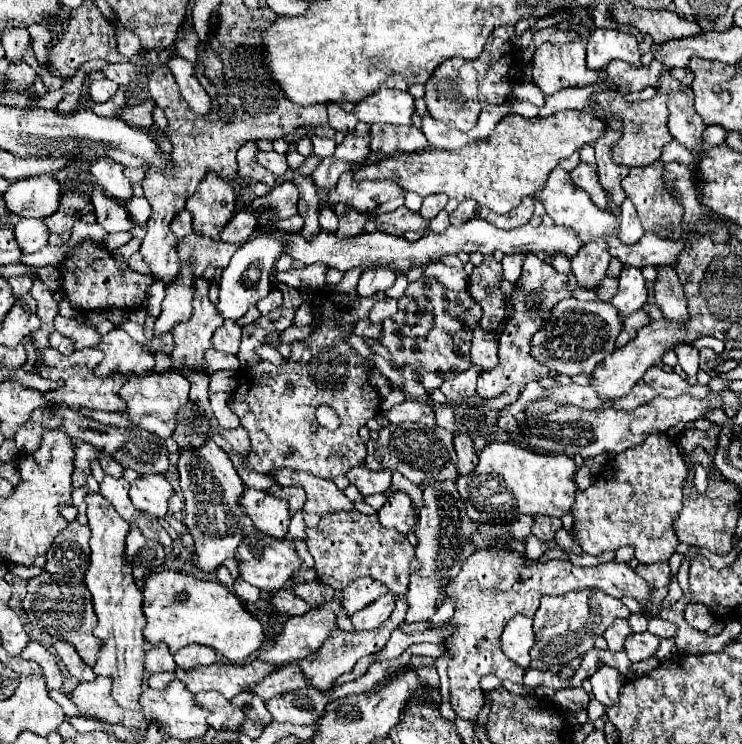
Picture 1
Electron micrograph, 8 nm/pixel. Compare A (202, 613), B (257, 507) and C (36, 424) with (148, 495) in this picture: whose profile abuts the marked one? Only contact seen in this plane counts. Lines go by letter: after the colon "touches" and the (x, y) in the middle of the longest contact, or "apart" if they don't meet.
A: apart
B: apart
C: touches (153, 474)

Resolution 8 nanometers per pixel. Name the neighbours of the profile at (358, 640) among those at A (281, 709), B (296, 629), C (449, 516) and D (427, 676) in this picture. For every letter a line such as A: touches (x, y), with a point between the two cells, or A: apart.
A: touches (315, 687)
B: touches (317, 648)
C: touches (407, 607)
D: apart

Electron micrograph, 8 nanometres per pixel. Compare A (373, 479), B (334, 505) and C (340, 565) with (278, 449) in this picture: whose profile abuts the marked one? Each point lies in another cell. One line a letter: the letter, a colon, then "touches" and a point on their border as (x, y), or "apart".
A: touches (353, 466)
B: touches (302, 471)
C: apart

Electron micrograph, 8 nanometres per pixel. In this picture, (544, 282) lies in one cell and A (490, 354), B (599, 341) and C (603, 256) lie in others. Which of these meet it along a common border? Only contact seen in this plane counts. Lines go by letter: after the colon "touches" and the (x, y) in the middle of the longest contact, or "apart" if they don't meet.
A: touches (497, 355)
B: touches (541, 329)
C: touches (575, 279)

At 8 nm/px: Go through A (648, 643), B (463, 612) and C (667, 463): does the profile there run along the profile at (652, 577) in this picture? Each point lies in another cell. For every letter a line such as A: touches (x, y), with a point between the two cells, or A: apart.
A: apart
B: touches (643, 579)
C: touches (654, 563)

